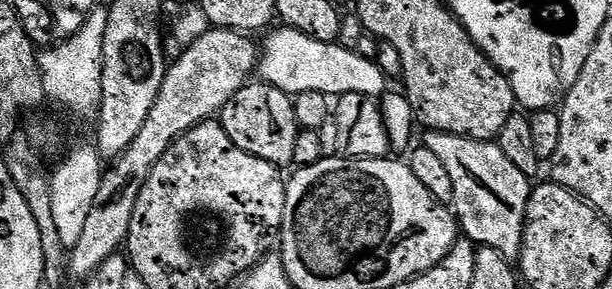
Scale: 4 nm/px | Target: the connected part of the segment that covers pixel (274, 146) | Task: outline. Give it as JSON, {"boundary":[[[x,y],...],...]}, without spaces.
{"boundary":[[[250,81],[246,83],[231,101],[219,112],[221,128],[231,137],[231,141],[239,149],[249,155],[267,161],[272,167],[285,169],[293,163],[295,141],[297,140],[298,125],[293,108],[293,99],[270,83]]]}

